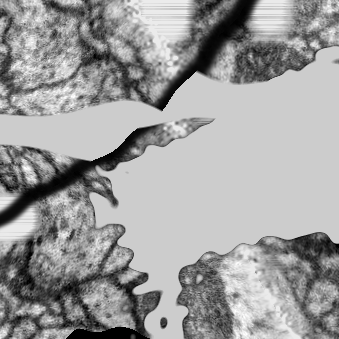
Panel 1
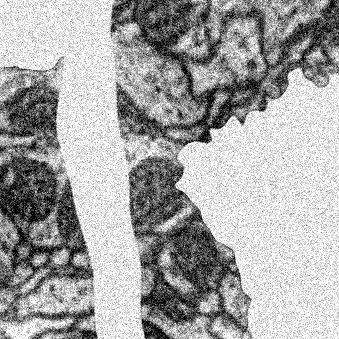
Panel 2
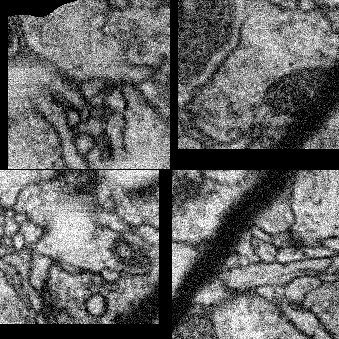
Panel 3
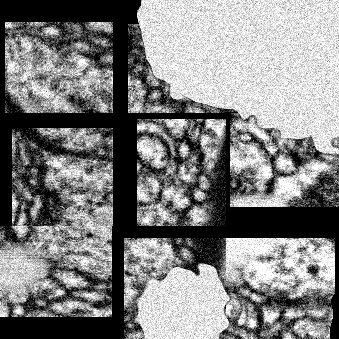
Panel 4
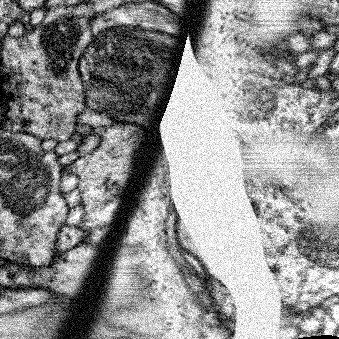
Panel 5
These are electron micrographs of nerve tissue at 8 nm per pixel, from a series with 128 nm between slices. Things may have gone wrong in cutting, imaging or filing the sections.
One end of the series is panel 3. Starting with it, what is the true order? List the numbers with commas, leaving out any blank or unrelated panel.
3, 1, 2, 4, 5

